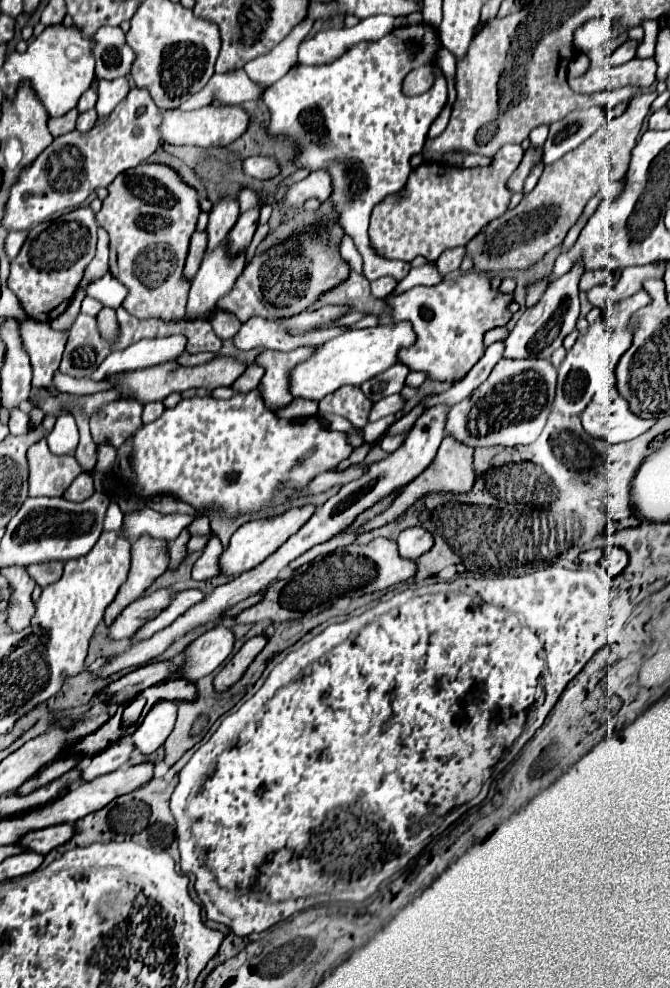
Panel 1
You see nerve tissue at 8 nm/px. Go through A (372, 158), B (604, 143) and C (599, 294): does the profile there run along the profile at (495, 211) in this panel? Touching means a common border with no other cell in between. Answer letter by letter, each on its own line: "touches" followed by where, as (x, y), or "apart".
A: touches (369, 221)
B: touches (497, 217)
C: apart

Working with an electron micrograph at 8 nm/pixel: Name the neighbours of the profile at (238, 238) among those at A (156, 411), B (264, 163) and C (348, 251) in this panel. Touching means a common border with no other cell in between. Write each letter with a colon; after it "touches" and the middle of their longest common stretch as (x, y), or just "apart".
A: apart
B: apart
C: apart

